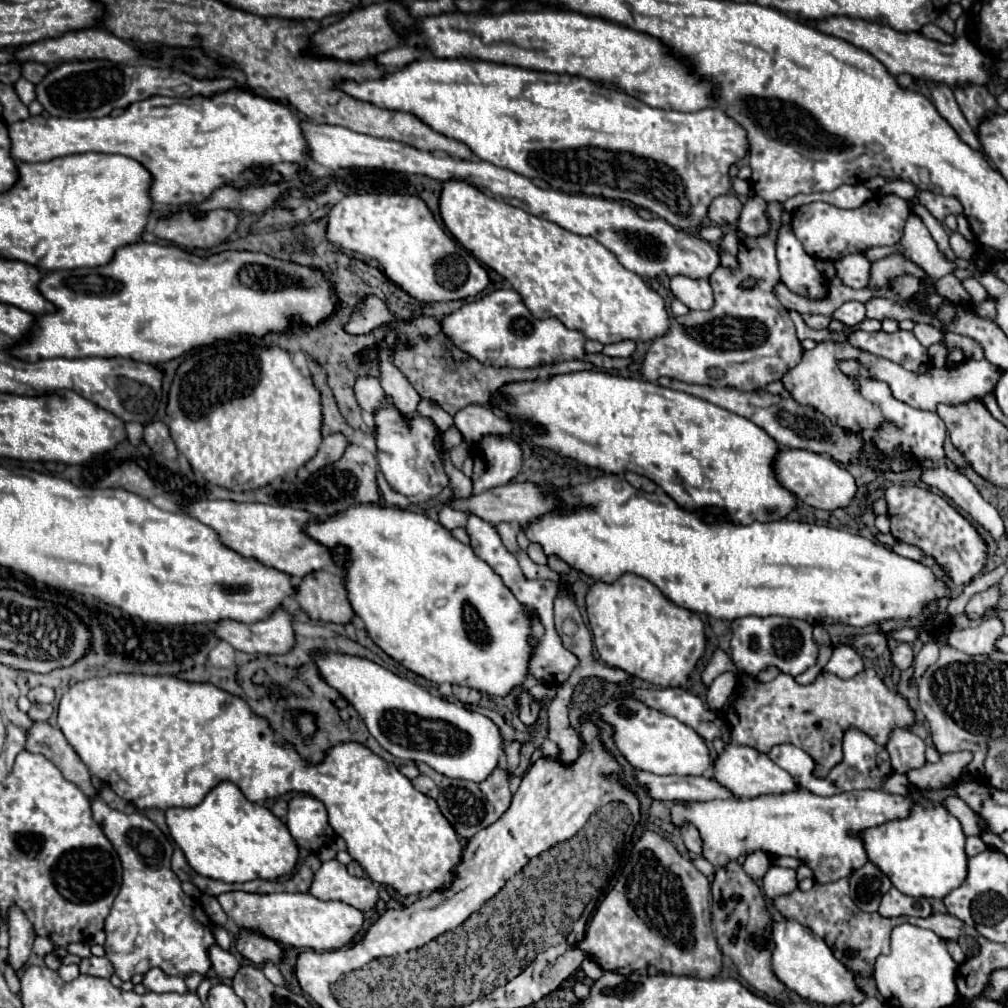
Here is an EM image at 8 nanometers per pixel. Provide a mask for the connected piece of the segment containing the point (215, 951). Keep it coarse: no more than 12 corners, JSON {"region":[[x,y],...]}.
{"region":[[217,946],[209,950],[213,970],[221,978],[235,978],[241,962]]}

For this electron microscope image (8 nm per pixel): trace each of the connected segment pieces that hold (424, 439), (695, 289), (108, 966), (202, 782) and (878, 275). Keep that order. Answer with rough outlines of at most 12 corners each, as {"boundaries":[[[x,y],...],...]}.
{"boundaries":[[[391,396],[373,414],[377,462],[405,496],[449,484],[437,424]],[[671,278],[671,292],[691,310],[715,298],[709,280]],[[85,958],[81,974],[99,978],[113,976],[113,964],[107,958]],[[87,678],[57,724],[135,808],[301,792],[369,878],[447,886],[461,842],[395,764],[311,764],[243,698]],[[889,256],[871,266],[869,288],[885,288],[897,276],[925,278],[903,256]]]}

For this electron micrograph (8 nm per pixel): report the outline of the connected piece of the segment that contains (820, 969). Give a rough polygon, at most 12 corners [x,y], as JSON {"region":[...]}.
{"region":[[773,920],[773,974],[837,1006],[865,994],[811,928]]}

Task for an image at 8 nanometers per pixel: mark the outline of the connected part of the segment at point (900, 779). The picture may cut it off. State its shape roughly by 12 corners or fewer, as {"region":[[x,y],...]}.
{"region":[[891,774],[881,790],[901,794],[913,790],[905,774]]}

